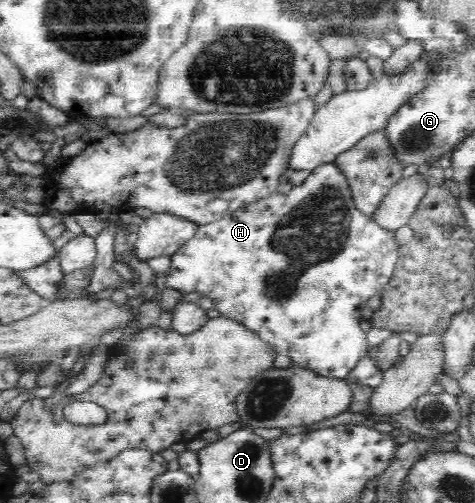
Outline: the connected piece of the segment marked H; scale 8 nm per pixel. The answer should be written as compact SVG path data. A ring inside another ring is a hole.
M323 164L314 169L301 185L293 186L286 194L276 191L251 203L250 206L243 207L238 211L231 211L221 219L201 224L197 233L191 239L188 239L179 251L169 256L170 265L167 273L162 276L162 282L164 286L177 289L183 293L199 291L203 297L209 297L213 301L213 309L217 309L222 316L246 324L253 331L259 331L258 334L263 339L274 343L279 354L292 358L293 365L317 371L321 375L345 378L349 369L365 356L365 351L367 351L366 333L359 327L362 320L360 311L367 306L370 297L380 294L383 287L389 283L399 259L399 248L401 246L395 229L385 229L374 220L372 215L359 212L352 201L352 193L349 191L347 182L343 179L343 174L339 173L335 166Z

